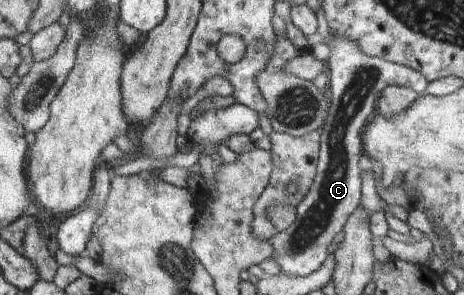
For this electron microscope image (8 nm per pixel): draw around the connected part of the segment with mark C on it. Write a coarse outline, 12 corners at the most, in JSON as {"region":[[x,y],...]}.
{"region":[[332,33],[331,106],[298,219],[270,241],[307,276],[360,201],[360,129],[387,85],[420,71]]}

